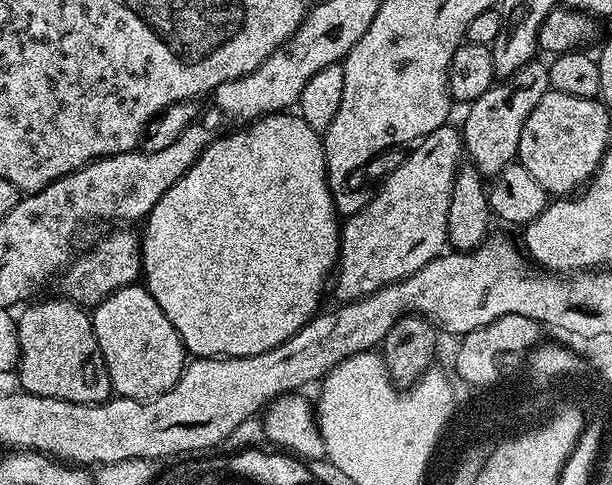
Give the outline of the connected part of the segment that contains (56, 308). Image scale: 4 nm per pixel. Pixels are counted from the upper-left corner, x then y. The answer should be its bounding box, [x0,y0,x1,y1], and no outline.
[16,297,113,403]

